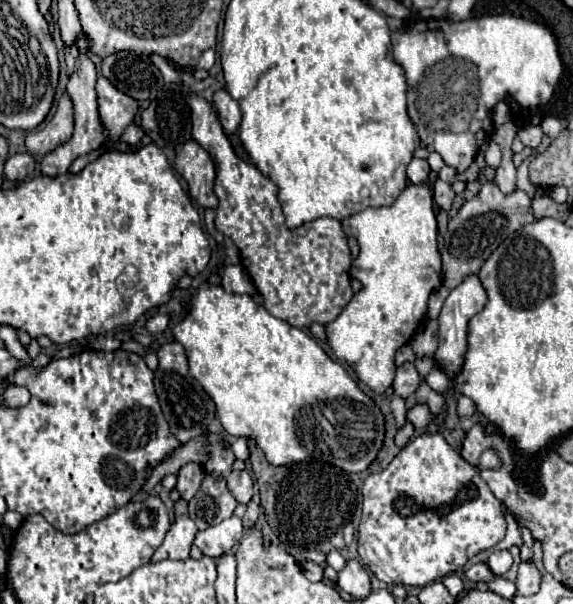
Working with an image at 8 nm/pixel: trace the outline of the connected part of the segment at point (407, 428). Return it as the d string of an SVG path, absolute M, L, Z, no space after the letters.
M406 422L406 424L404 424L402 428L398 428L398 432L396 432L396 446L398 446L398 448L406 446L412 436L414 436L414 426L412 426L412 422Z

